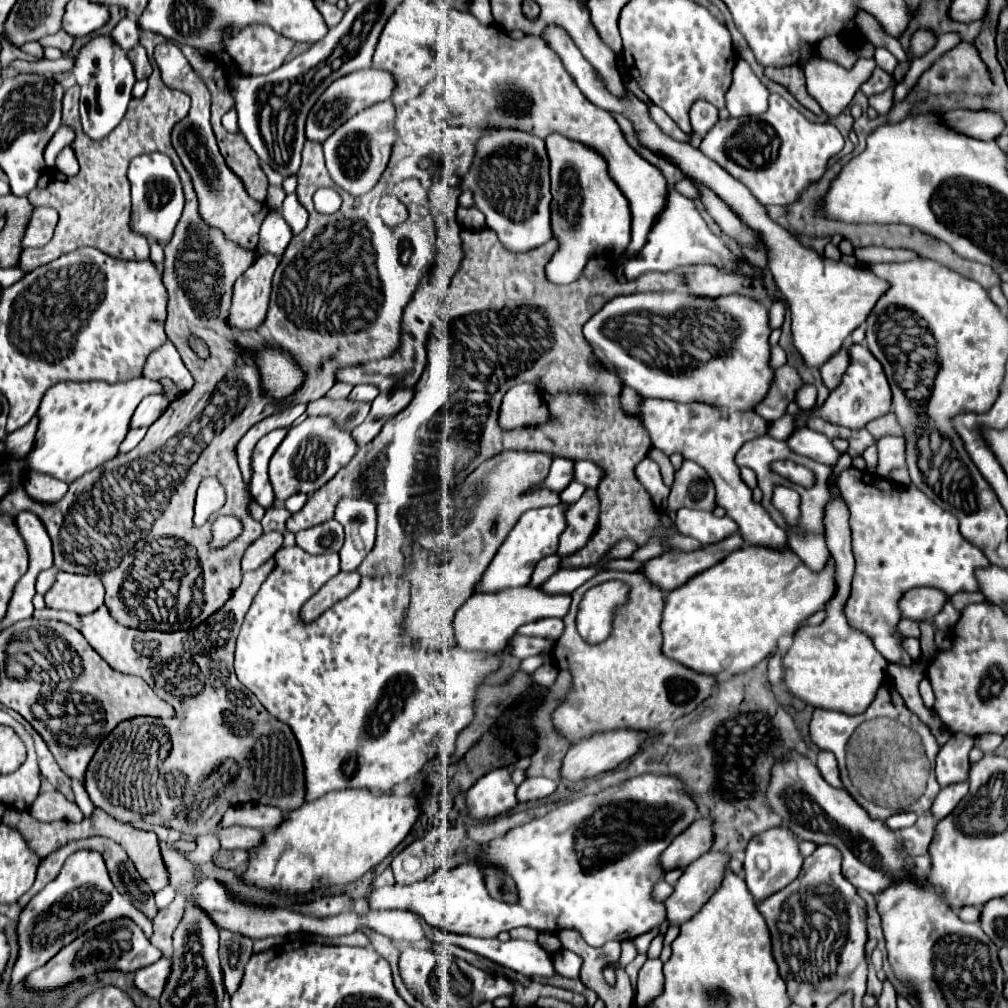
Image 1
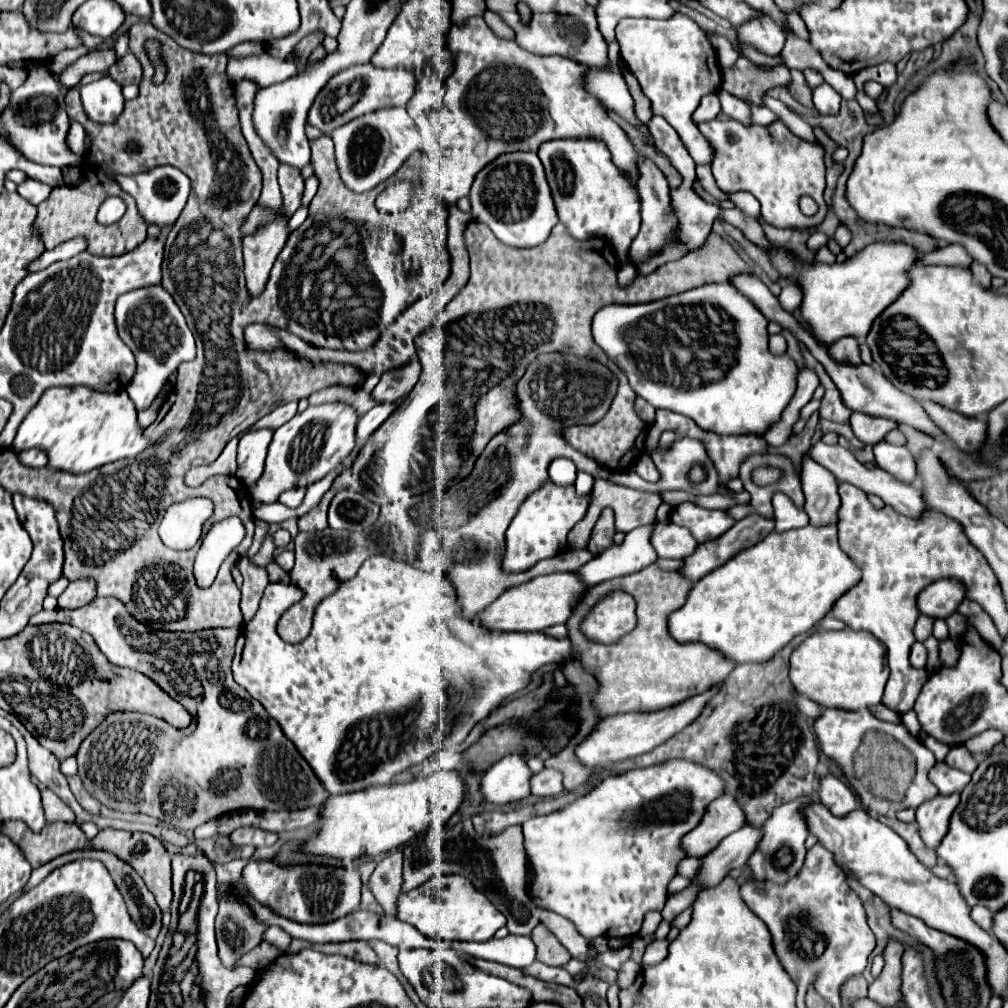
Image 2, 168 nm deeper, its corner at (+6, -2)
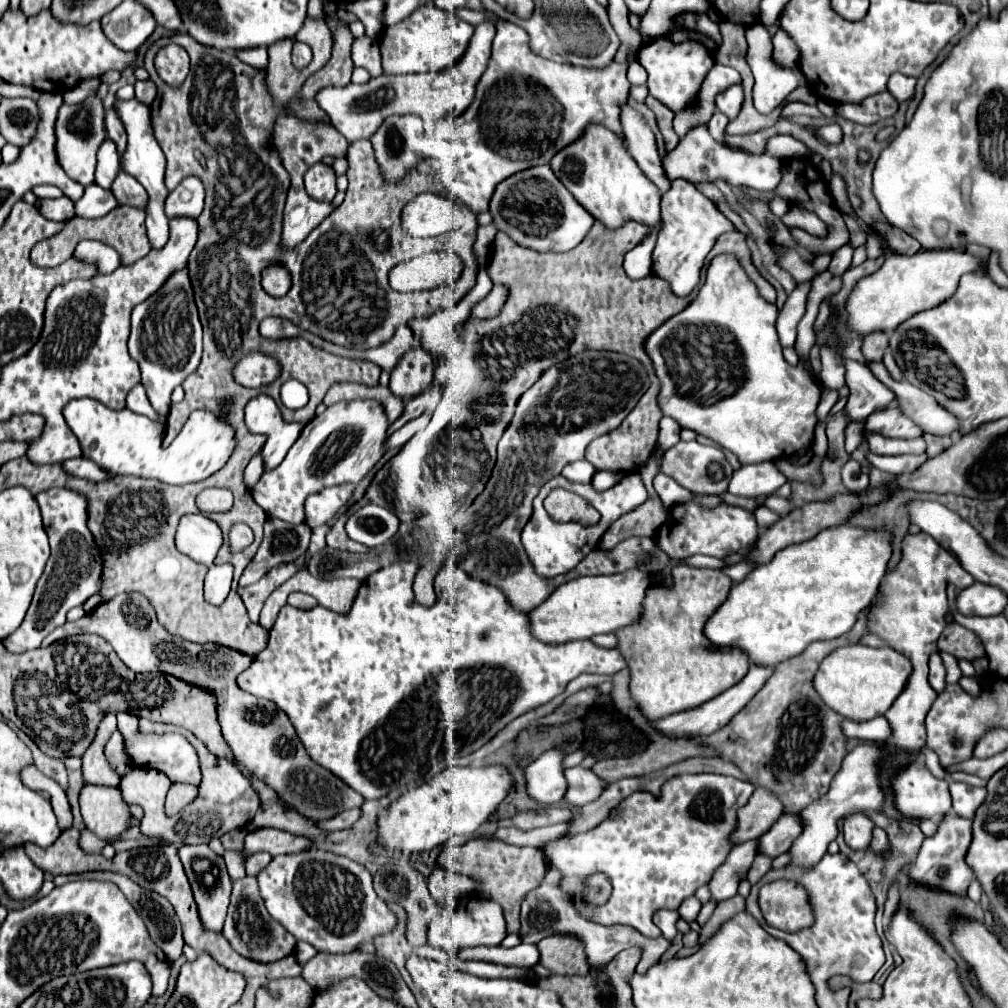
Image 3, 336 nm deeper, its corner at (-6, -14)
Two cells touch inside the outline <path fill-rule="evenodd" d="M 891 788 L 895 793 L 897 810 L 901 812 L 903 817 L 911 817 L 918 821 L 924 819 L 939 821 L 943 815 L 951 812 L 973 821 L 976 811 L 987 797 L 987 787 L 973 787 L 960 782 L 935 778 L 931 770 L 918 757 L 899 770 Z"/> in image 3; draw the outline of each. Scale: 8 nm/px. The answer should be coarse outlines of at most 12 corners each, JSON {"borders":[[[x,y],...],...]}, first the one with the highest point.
{"borders":[[[918,757],[891,788],[903,817],[939,821],[952,812],[949,780]],[[949,781],[952,812],[971,821],[987,787]]]}

